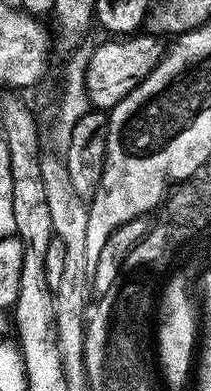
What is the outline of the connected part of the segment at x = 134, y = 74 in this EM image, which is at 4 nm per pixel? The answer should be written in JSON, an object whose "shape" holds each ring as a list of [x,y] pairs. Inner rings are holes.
{"shape":[[[130,34],[124,38],[109,38],[104,44],[99,44],[91,56],[90,64],[86,67],[83,92],[89,95],[89,100],[94,109],[112,110],[116,104],[155,66],[160,62],[163,55],[163,44],[160,44],[158,37],[153,34],[141,36],[142,34]]]}

